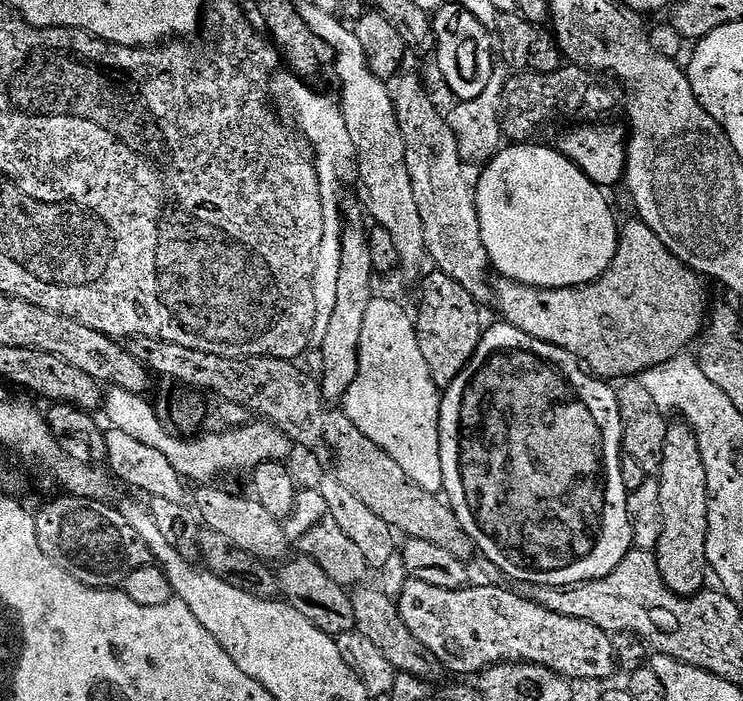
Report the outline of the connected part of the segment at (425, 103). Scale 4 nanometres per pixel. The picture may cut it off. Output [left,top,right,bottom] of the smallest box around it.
[394,76,494,305]

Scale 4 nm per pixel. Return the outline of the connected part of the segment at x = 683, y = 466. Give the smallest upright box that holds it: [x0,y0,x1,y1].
[655,422,710,597]

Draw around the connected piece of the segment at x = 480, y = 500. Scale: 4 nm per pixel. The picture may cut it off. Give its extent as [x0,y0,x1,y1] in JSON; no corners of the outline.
[440,322,633,586]

